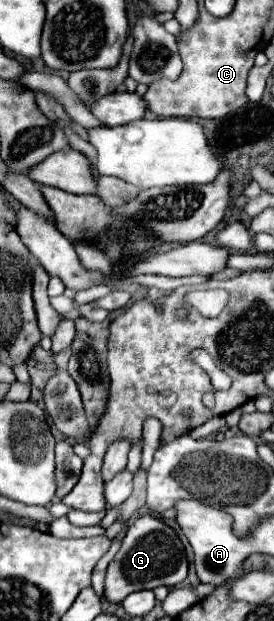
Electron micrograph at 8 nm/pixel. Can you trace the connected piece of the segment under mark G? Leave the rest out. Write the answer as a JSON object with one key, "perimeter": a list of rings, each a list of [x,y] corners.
{"perimeter":[[[145,514],[135,518],[127,526],[125,538],[121,542],[121,550],[115,554],[115,558],[111,560],[107,568],[105,598],[111,604],[119,604],[131,592],[153,590],[157,586],[173,588],[181,584],[185,576],[187,576],[187,556],[177,532],[171,526],[167,526],[163,520],[151,514]]]}

